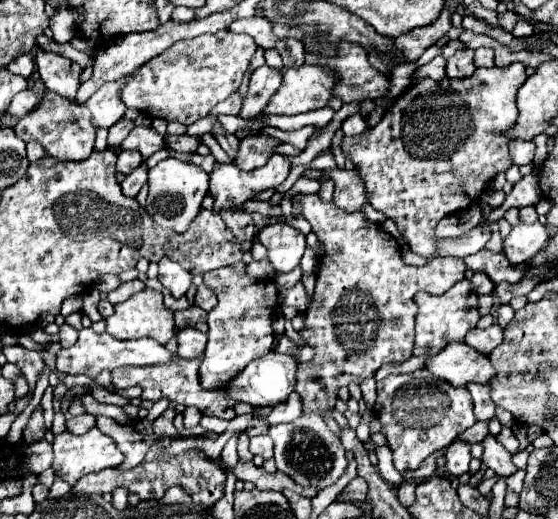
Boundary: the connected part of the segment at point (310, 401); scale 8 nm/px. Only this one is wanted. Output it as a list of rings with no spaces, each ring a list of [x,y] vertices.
[[[318,193],[292,197],[292,207],[300,209],[300,217],[304,217],[312,225],[312,231],[316,233],[320,243],[320,255],[316,265],[316,291],[310,309],[304,313],[306,327],[300,331],[300,337],[314,349],[314,359],[308,363],[298,363],[296,393],[302,397],[306,413],[328,413],[334,407],[340,387],[346,387],[350,381],[360,383],[362,379],[372,377],[376,369],[384,363],[398,363],[412,357],[414,317],[418,313],[412,297],[418,291],[448,291],[454,283],[464,279],[466,265],[458,257],[434,257],[422,267],[408,267],[400,257],[400,247],[396,239],[388,235],[378,223],[366,219],[362,211],[346,213],[334,201],[322,201]]]

